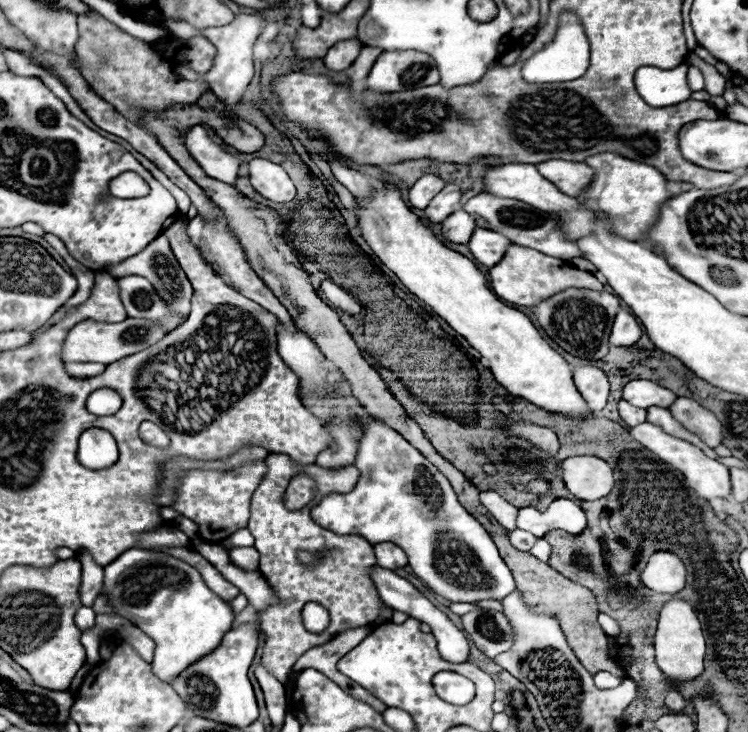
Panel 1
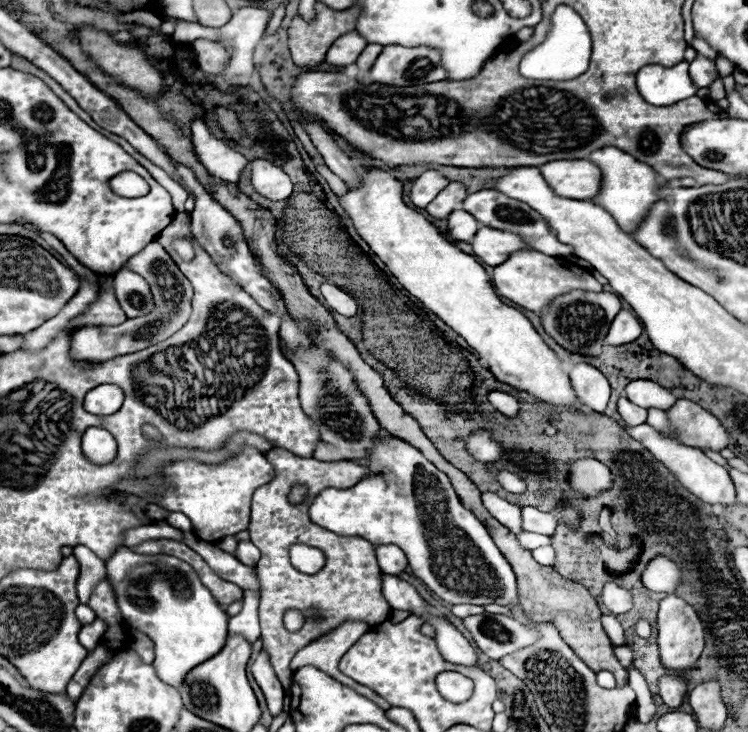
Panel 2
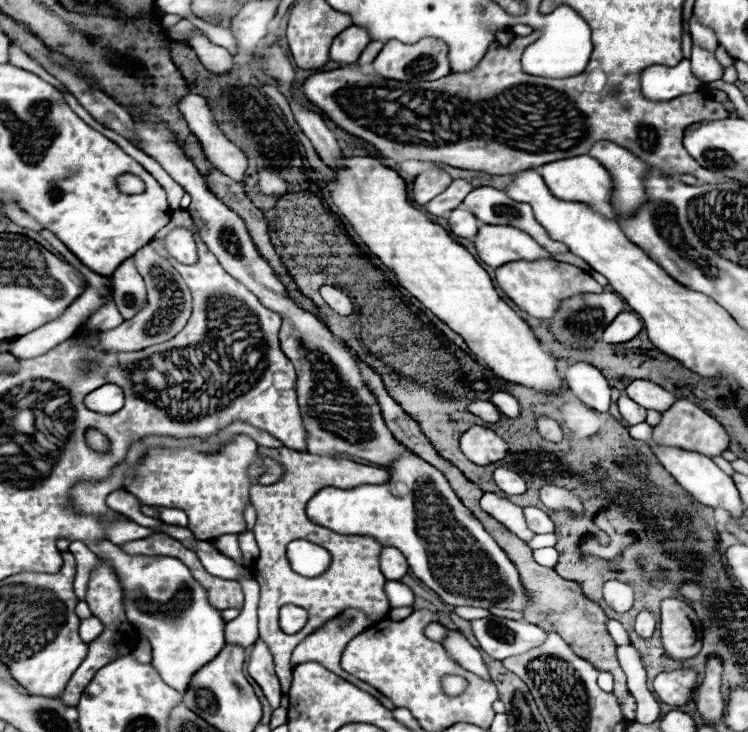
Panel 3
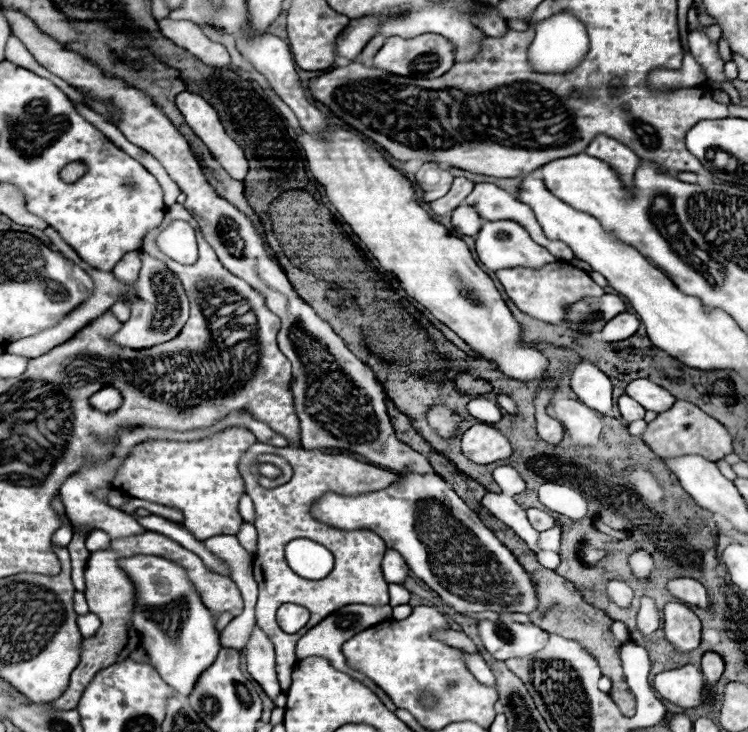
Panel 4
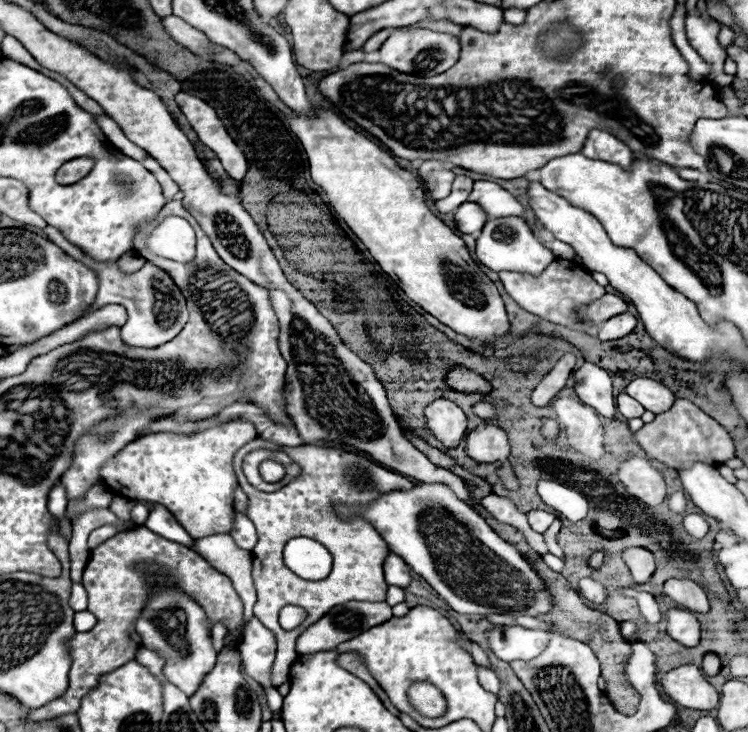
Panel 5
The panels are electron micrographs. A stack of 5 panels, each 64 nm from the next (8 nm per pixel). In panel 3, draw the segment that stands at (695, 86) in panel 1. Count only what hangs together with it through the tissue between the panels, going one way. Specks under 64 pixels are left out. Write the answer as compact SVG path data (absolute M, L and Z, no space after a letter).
M692 44L692 72L706 84L706 82L714 82L722 78L722 64L716 60L714 52L700 48L698 44Z

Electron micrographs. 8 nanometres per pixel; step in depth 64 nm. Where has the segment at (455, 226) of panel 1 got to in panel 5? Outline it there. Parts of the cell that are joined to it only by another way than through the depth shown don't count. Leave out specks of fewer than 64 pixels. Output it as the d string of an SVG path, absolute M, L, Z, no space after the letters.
M464 202L456 210L456 226L464 234L472 234L472 236L480 234L484 224L486 224L486 220L488 220L486 212L476 202Z

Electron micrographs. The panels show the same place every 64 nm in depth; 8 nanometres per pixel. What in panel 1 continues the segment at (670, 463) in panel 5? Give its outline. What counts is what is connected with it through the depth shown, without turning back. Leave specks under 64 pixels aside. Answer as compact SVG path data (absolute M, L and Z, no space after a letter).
M676 398L676 402L670 406L670 412L688 432L696 434L706 446L716 448L722 444L722 424L698 402L690 398Z

